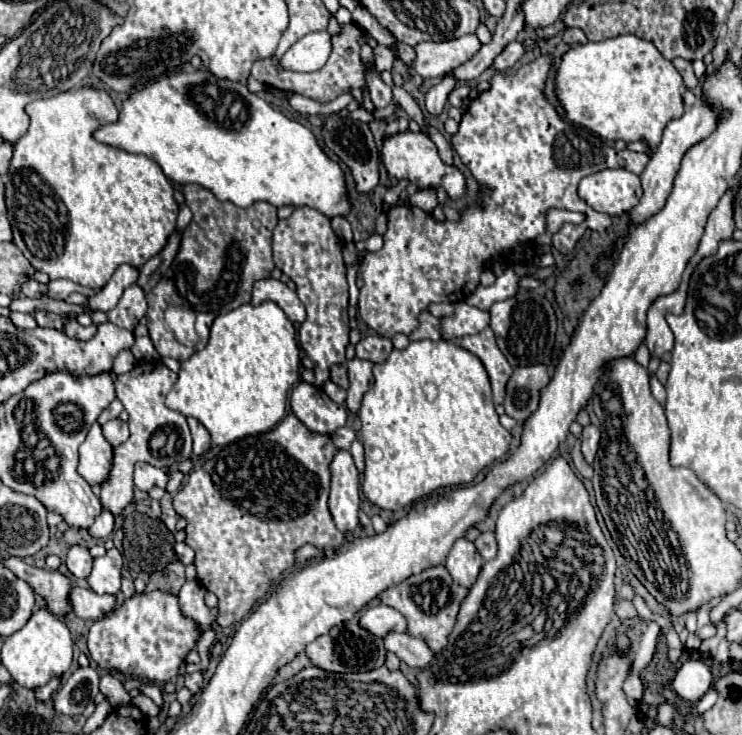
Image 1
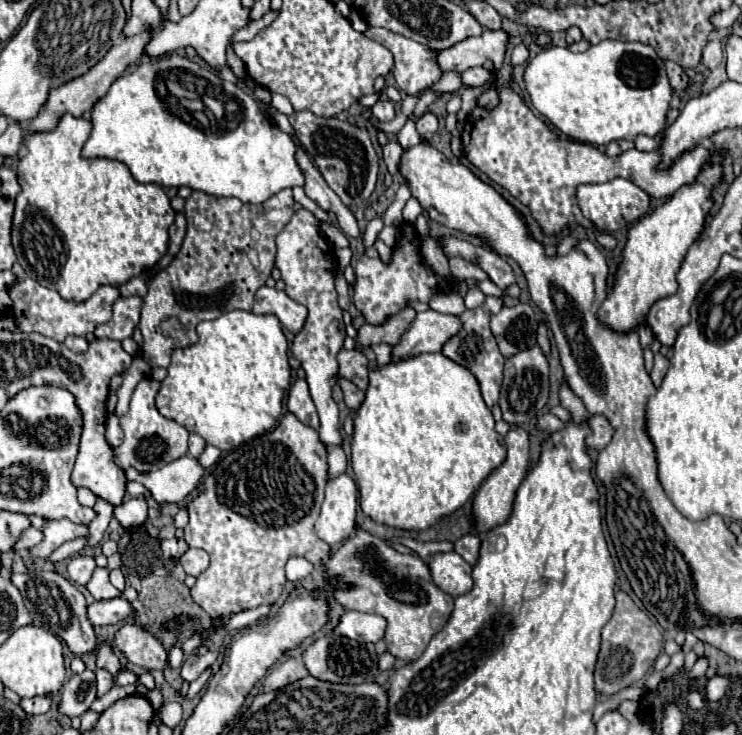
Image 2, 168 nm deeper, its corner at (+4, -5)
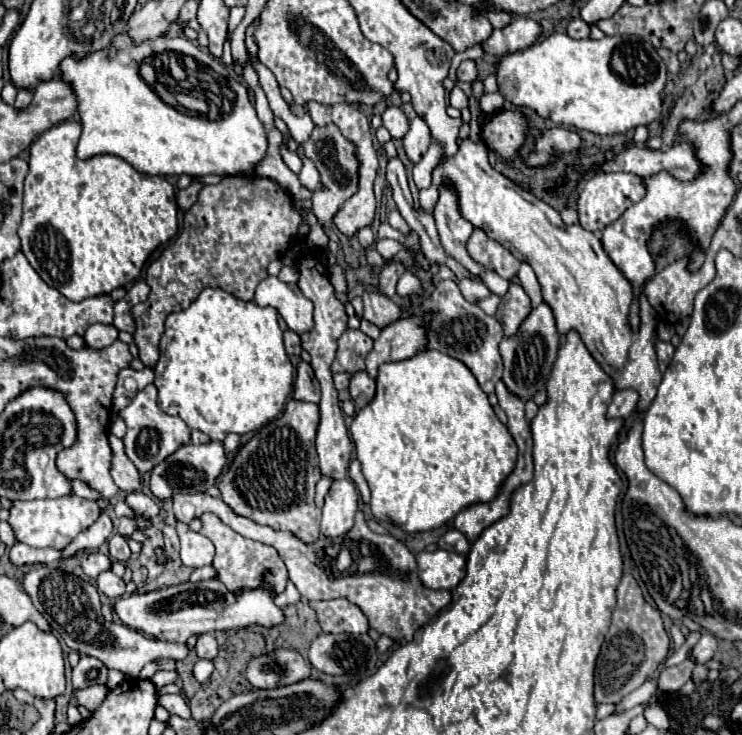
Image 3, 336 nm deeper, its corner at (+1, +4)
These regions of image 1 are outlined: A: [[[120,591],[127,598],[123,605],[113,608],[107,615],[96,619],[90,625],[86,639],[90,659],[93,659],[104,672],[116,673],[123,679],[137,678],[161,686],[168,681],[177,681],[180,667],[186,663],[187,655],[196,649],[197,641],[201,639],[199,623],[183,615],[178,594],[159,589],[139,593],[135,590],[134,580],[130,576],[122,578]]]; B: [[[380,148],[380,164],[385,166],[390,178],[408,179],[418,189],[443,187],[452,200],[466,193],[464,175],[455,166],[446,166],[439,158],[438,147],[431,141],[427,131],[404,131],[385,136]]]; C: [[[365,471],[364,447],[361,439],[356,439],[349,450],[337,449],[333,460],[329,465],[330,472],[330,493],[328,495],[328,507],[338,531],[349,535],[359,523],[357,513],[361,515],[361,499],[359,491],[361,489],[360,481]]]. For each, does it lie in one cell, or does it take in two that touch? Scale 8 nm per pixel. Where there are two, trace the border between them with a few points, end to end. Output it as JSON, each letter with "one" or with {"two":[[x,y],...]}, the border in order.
{"A":"one","B":"one","C":{"two":[[349,450],[356,469],[362,475]]}}

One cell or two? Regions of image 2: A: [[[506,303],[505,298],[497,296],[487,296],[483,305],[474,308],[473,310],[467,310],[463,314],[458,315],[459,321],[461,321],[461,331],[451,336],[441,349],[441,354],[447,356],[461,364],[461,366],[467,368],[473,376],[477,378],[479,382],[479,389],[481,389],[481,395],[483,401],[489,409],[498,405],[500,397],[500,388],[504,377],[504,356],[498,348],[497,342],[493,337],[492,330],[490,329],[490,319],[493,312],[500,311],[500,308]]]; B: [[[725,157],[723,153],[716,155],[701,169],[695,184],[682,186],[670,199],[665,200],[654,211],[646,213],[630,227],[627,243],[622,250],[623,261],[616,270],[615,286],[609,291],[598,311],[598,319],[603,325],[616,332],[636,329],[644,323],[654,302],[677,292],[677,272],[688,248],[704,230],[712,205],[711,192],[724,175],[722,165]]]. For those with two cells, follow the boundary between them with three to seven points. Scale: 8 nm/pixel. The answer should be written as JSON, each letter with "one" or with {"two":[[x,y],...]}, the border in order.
{"A":"one","B":"one"}

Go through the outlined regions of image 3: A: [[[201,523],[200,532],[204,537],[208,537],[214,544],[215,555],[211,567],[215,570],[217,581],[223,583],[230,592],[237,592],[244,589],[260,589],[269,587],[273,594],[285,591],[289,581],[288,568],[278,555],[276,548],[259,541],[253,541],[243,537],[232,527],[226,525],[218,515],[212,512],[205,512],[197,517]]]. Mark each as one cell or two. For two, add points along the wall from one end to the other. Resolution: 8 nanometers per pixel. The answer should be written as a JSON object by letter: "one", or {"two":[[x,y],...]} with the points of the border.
{"A":"one"}

